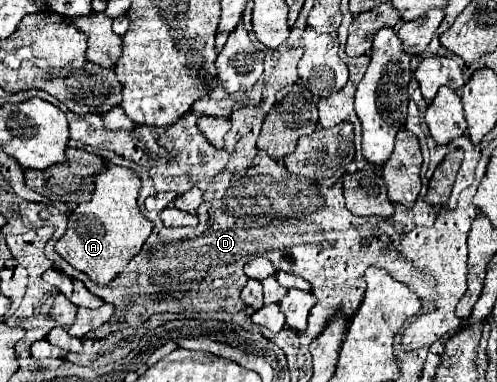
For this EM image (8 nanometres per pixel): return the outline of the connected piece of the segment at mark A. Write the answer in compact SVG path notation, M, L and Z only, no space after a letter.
M105 165L97 175L93 175L95 189L87 203L79 203L67 221L65 235L55 243L55 251L75 269L87 273L95 283L105 285L115 275L119 275L129 259L141 251L141 245L149 237L153 225L147 221L139 207L137 195L141 179L127 167Z

